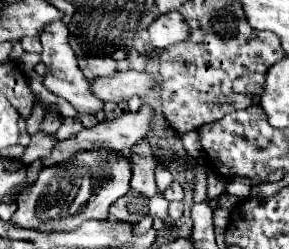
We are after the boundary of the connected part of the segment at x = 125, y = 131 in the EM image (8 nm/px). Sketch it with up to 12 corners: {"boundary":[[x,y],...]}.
{"boundary":[[141,108],[83,128],[61,140],[43,168],[83,150],[125,152],[151,130],[153,114]]}

